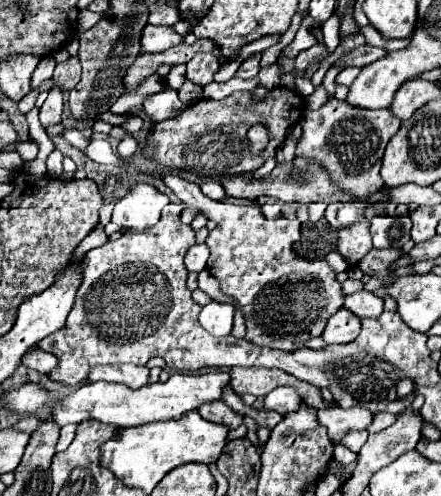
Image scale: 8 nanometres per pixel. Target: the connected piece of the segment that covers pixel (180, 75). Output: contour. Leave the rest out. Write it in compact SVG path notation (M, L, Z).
M173 65L171 71L169 71L169 75L165 77L165 83L171 89L179 89L181 83L183 83L183 79L185 79L185 65Z

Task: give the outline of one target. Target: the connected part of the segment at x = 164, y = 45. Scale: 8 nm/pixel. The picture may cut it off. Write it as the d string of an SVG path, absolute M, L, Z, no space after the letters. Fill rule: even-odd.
M147 25L143 29L141 35L141 47L147 53L157 53L157 51L165 51L173 45L179 45L183 41L183 37L173 29L173 27L155 27L155 25Z

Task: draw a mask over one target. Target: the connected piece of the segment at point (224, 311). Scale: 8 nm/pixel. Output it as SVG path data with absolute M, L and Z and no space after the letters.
M211 301L199 313L199 323L215 337L223 337L231 333L233 327L233 313L235 307L231 303Z

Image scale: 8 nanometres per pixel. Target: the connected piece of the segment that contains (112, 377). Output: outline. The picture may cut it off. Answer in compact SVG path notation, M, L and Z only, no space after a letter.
M103 365L91 369L87 381L109 381L123 383L127 387L143 387L149 381L149 369L141 365Z

